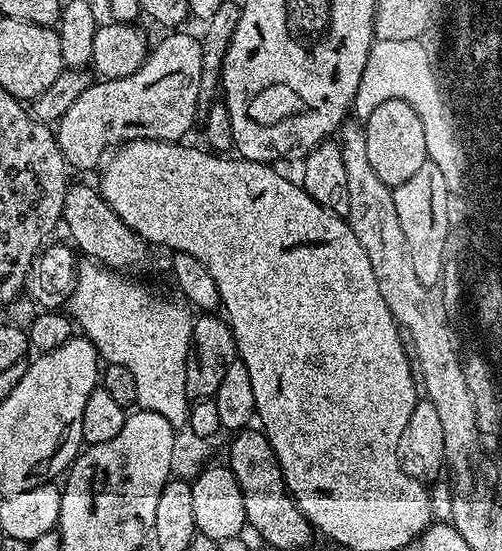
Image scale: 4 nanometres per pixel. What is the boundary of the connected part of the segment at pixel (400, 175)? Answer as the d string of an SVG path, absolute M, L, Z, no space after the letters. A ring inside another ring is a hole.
M401 99L385 100L365 119L365 148L373 172L377 172L377 177L392 188L405 184L409 176L414 176L421 169L421 164L428 162L421 119Z

